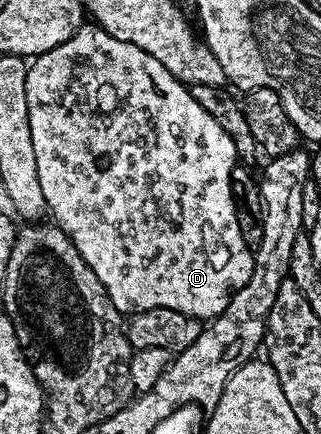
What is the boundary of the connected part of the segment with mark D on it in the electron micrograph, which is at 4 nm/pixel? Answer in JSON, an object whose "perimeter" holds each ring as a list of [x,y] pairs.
{"perimeter":[[[100,25],[89,26],[81,26],[70,39],[63,41],[63,45],[55,45],[55,49],[36,56],[28,64],[27,113],[31,121],[31,145],[35,145],[35,165],[39,169],[39,185],[43,188],[48,214],[54,215],[56,226],[69,234],[83,261],[87,261],[95,277],[99,277],[107,289],[117,311],[132,317],[141,311],[173,309],[200,321],[212,321],[227,309],[233,294],[247,285],[253,268],[253,251],[239,233],[237,200],[231,181],[233,168],[239,163],[235,141],[231,141],[225,127],[219,125],[219,121],[215,121],[215,117],[211,117],[195,97],[191,97],[189,87],[167,73],[151,53],[111,37]]]}

